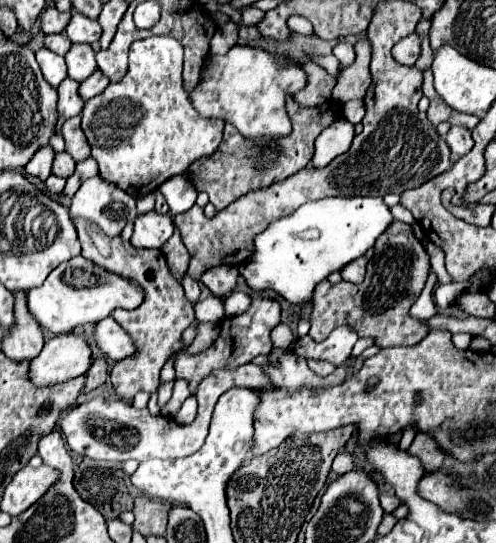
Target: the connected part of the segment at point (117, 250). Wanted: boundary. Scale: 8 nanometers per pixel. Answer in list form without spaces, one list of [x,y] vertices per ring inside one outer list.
[[[74,221],[78,229],[78,239],[82,243],[82,257],[88,261],[94,261],[102,269],[108,269],[110,273],[132,281],[142,287],[144,291],[144,301],[136,309],[114,309],[112,317],[116,323],[132,337],[136,345],[136,353],[116,361],[110,367],[110,377],[112,377],[112,387],[118,397],[124,401],[132,401],[136,393],[146,391],[146,393],[156,393],[160,385],[160,369],[166,363],[170,355],[182,349],[180,343],[180,333],[192,325],[194,321],[194,305],[186,299],[184,287],[180,281],[176,281],[166,265],[164,253],[158,249],[138,249],[130,243],[124,243],[120,237],[108,239],[102,229],[96,229],[96,225],[90,225],[90,221]]]

